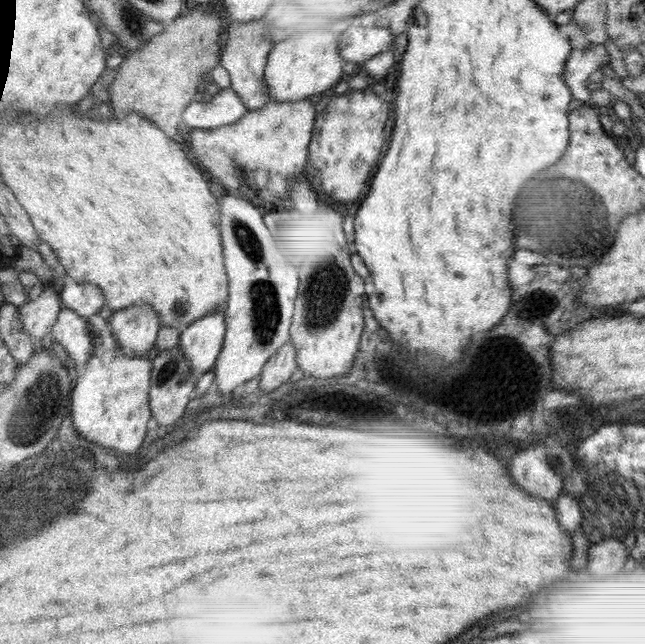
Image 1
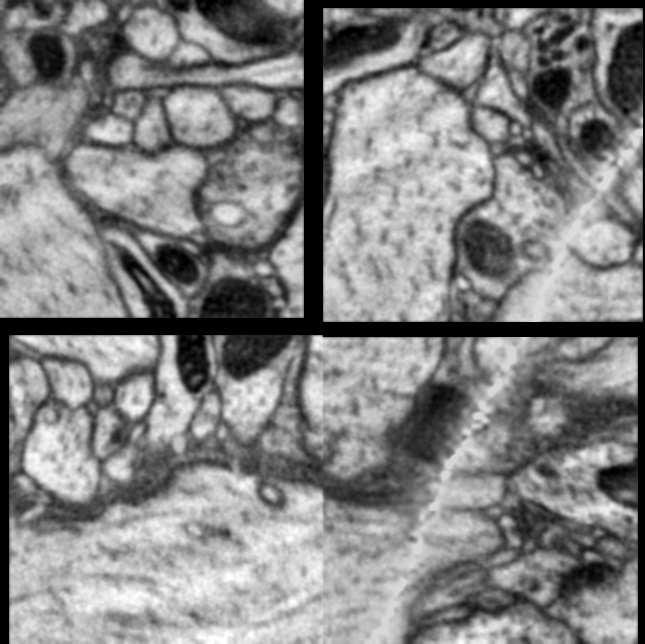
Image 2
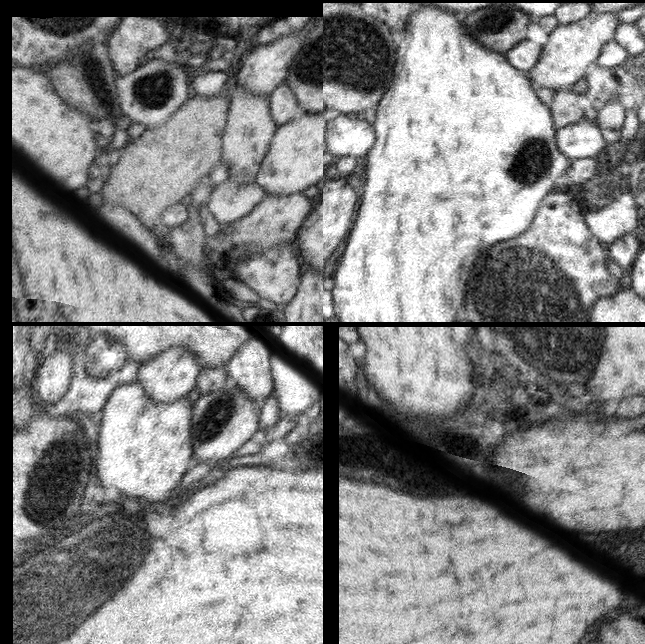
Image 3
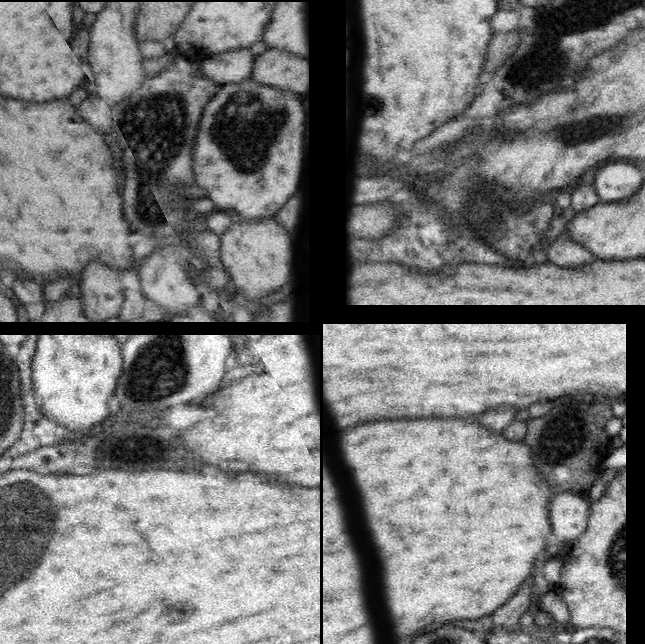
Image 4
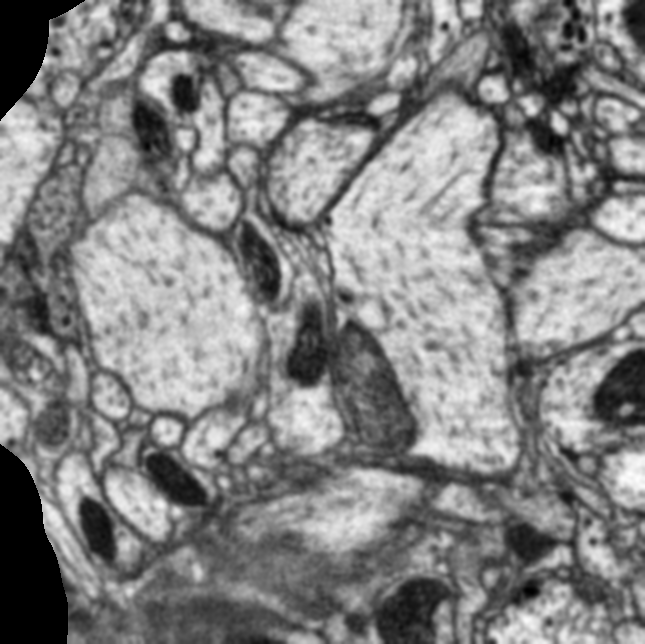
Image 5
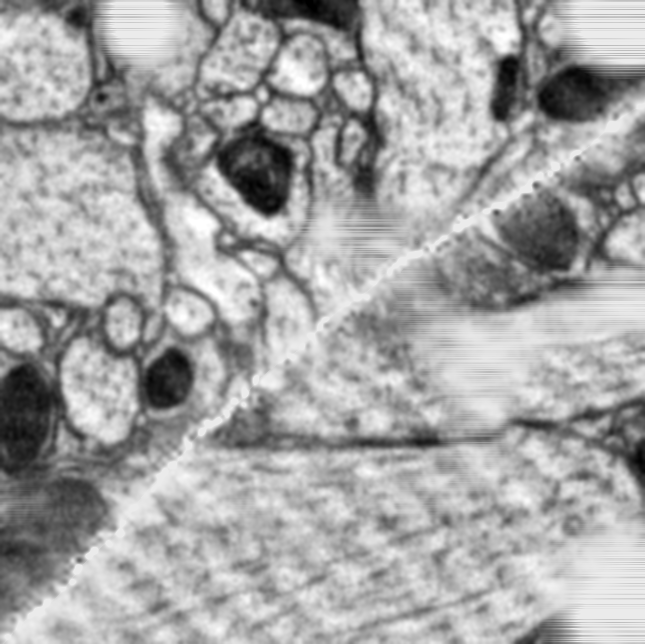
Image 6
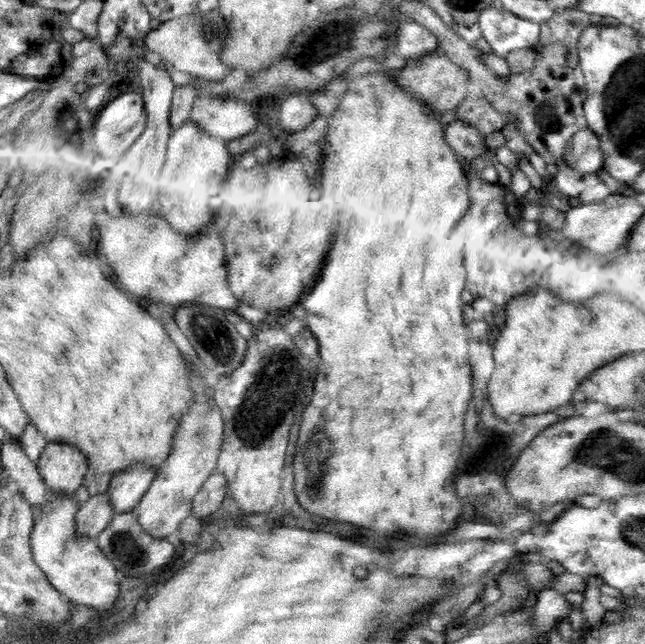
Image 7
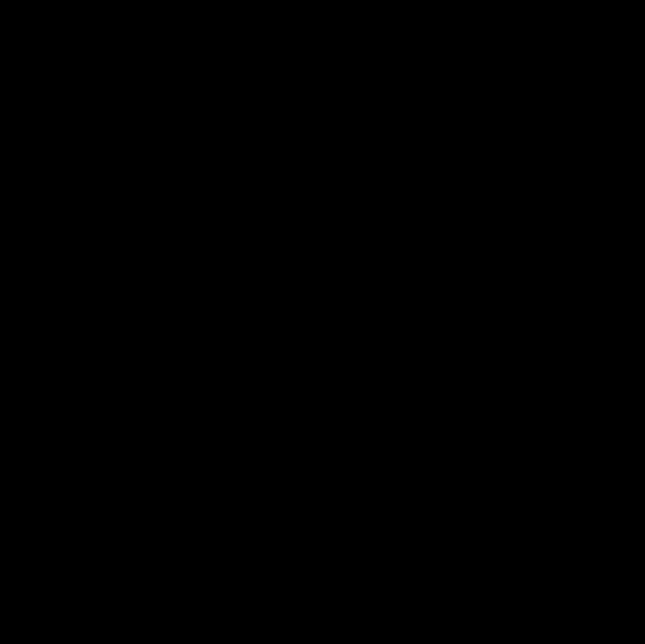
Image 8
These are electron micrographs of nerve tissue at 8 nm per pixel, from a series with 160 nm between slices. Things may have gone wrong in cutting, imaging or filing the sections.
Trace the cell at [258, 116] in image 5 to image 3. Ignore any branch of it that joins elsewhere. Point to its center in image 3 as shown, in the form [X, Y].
[302, 156]

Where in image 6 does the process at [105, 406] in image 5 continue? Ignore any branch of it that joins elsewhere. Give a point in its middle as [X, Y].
[123, 322]

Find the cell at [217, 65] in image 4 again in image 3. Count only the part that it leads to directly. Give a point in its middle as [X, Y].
[231, 202]

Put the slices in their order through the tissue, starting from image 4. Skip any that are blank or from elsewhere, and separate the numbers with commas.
4, 6, 3, 1, 2, 7, 5

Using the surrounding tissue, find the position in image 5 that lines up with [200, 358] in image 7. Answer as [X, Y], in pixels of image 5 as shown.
[253, 271]

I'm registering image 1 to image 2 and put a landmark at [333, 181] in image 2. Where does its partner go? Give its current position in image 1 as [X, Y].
[401, 124]

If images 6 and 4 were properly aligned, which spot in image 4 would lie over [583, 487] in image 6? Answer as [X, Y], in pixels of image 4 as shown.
[464, 492]

